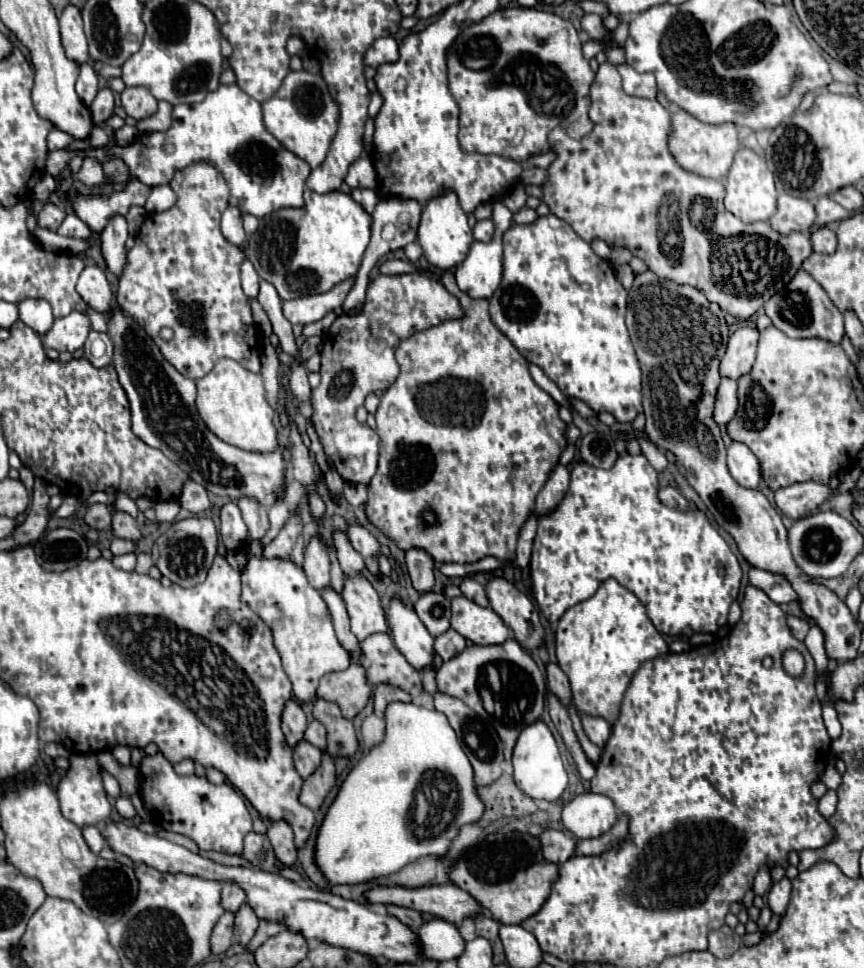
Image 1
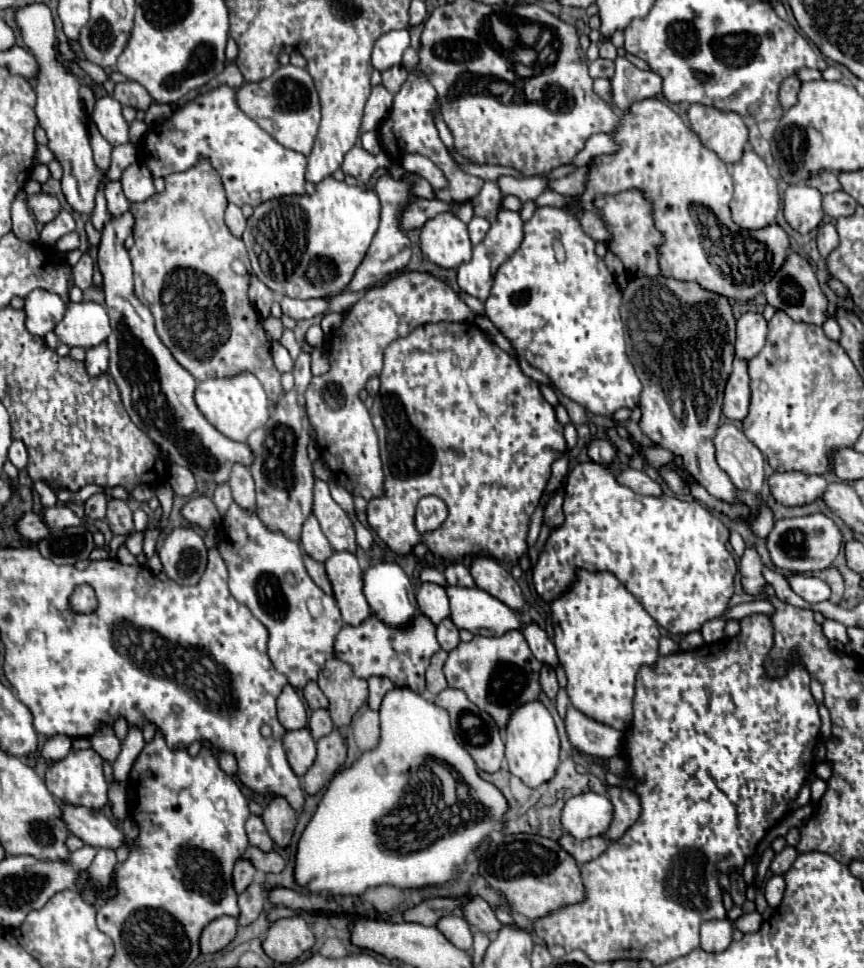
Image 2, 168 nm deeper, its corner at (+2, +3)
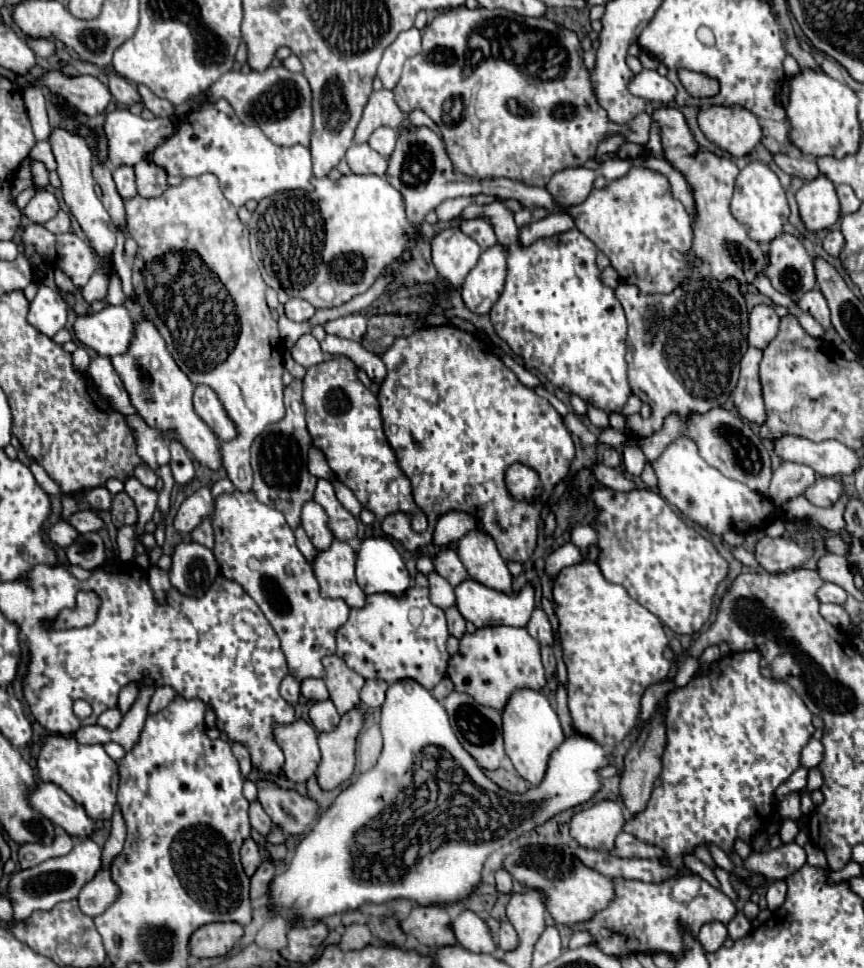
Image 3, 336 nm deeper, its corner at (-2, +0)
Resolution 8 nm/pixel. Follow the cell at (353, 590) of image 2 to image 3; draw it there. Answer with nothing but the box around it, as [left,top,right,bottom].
[311,540,365,608]

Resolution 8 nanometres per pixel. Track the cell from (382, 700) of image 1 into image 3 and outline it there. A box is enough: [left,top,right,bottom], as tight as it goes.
[361,680,387,708]

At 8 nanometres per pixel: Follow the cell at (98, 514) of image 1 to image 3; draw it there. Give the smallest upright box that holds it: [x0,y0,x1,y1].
[87,486,111,510]

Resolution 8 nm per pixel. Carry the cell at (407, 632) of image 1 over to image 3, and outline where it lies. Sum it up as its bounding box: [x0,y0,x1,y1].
[355,536,411,596]

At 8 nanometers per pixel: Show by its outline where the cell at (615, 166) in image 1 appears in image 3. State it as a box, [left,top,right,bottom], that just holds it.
[653,108,767,284]

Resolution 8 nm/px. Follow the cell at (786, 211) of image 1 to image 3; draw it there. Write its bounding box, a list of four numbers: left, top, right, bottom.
[797,174,841,232]

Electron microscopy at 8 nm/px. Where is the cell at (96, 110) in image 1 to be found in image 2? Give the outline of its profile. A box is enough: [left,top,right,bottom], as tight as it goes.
[91,95,129,145]

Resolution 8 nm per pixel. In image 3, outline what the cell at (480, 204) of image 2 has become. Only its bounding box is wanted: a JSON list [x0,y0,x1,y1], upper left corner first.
[461,202,631,414]

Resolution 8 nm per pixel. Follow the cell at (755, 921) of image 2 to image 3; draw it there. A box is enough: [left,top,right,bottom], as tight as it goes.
[727,912,751,940]

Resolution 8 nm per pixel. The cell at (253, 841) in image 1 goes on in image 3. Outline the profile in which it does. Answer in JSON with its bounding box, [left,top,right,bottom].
[249,800,273,836]

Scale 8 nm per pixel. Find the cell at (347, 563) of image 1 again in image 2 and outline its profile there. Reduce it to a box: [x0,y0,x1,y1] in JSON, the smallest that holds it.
[313,481,355,553]

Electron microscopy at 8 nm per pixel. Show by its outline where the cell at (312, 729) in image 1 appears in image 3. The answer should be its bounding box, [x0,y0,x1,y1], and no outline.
[309,700,341,732]

